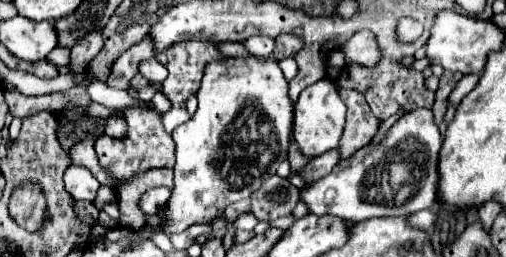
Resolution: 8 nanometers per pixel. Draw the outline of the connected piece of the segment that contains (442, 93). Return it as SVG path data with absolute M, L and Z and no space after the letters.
M445 71L443 75L439 79L439 88L437 88L437 100L435 100L435 104L433 104L433 116L435 116L435 124L437 126L441 126L441 122L443 122L443 116L445 114L441 114L441 112L445 112L445 102L447 102L447 98L449 98L449 94L453 92L453 88L455 88L455 84L461 80L461 73L451 73L449 71Z

